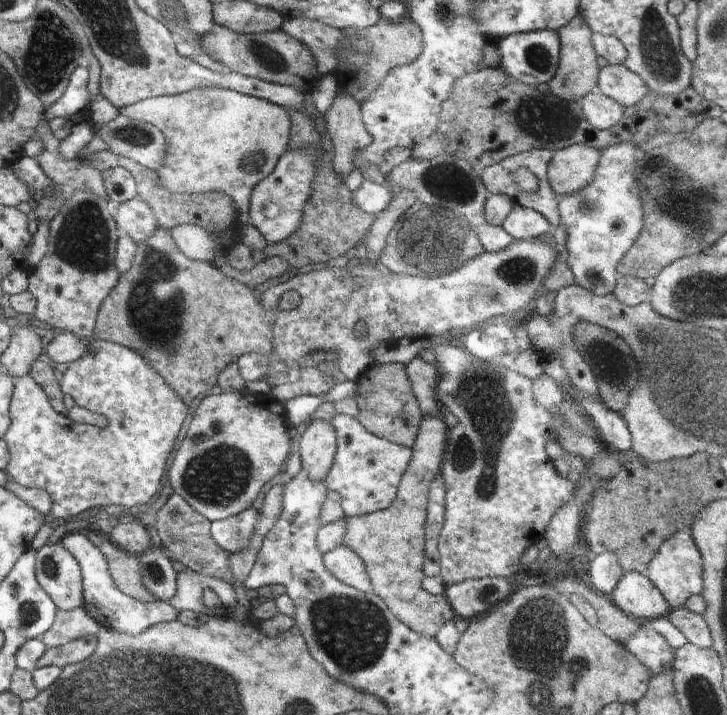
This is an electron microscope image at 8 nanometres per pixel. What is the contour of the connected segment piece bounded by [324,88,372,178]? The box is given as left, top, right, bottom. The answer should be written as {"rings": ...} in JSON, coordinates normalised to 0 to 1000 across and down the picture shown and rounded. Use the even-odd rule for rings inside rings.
{"rings":[[[466,123],[446,162],[453,175],[457,201],[462,206],[457,218],[458,236],[470,249],[490,236],[484,232],[484,215],[512,200],[512,190],[498,171],[494,150],[494,143],[481,129]]]}

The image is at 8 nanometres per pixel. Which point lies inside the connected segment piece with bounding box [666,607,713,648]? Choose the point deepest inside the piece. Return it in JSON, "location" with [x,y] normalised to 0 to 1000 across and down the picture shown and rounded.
{"location":[952,874]}

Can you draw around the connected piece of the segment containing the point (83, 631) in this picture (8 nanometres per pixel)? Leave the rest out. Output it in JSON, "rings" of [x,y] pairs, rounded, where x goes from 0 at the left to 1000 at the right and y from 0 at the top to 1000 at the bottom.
{"rings":[[[114,850],[102,855],[81,853],[73,876],[55,892],[63,906],[81,905],[106,892],[132,888],[136,874]]]}

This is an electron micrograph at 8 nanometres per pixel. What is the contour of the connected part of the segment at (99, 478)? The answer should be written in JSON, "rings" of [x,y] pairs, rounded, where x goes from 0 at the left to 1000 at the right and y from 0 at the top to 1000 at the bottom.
{"rings":[[[138,474],[121,477],[116,498],[95,509],[85,523],[85,545],[88,552],[96,552],[102,558],[105,566],[140,579],[149,593],[143,599],[135,599],[100,589],[73,572],[62,544],[40,523],[28,530],[18,529],[15,592],[4,610],[14,631],[8,663],[14,663],[28,680],[63,685],[73,697],[69,716],[72,726],[89,727],[127,708],[146,710],[157,705],[176,713],[201,705],[220,683],[223,660],[228,660],[231,641],[241,636],[237,629],[245,622],[245,607],[249,606],[260,568],[235,537],[188,492],[166,481]]]}

